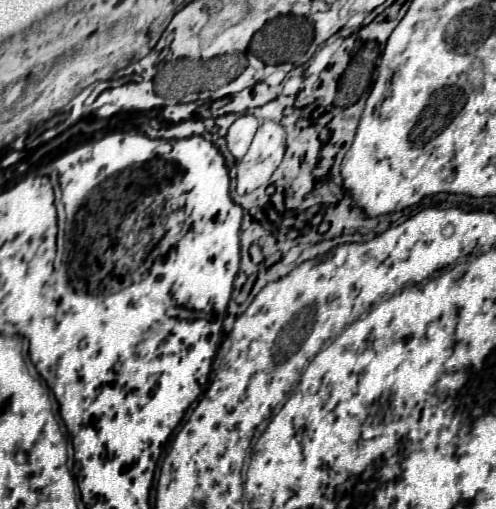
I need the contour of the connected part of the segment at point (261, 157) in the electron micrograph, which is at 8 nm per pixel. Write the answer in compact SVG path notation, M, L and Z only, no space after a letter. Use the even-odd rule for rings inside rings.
M264 121L260 127L258 127L258 133L248 149L248 153L244 155L242 161L238 161L238 185L236 185L236 193L238 195L246 195L246 193L252 193L254 189L258 189L260 185L264 185L272 173L276 171L276 167L280 165L282 157L284 157L284 127L274 123L274 121Z

